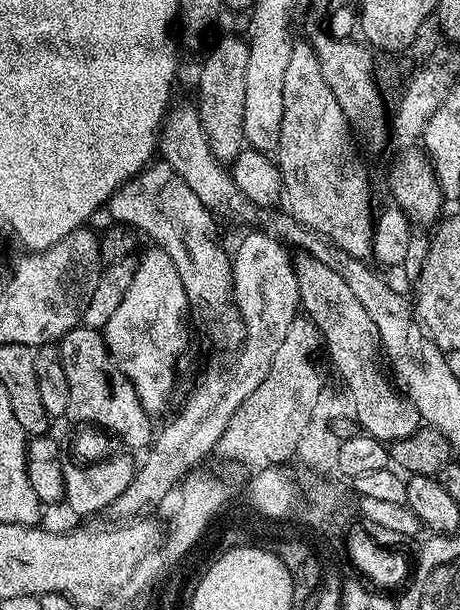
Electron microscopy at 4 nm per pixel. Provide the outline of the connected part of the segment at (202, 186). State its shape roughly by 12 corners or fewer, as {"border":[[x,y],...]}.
{"border":[[199,108],[160,126],[159,156],[213,214],[258,209],[210,151]]}

